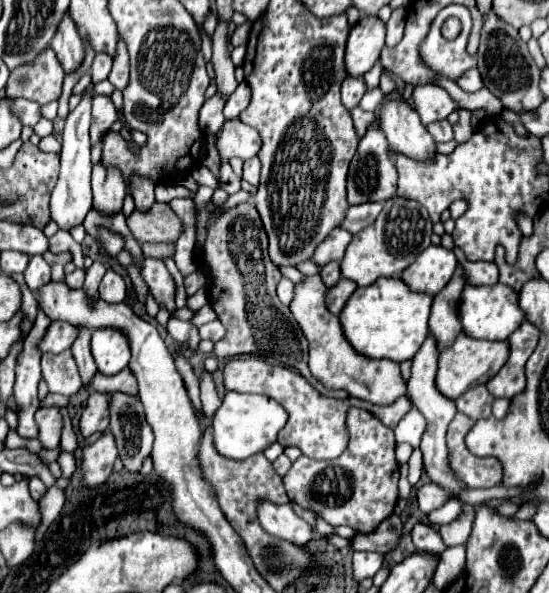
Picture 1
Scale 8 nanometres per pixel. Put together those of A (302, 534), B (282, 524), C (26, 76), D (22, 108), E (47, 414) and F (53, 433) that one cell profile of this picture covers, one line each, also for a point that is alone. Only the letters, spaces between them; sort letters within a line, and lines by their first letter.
A B
C
D
E F

